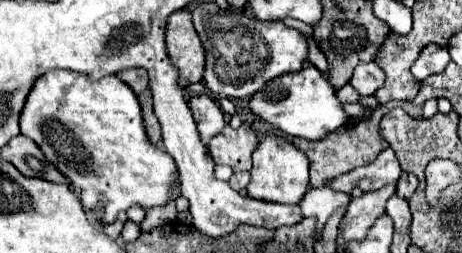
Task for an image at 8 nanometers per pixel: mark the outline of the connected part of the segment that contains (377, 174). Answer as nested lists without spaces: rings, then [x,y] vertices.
[[[392,147],[384,149],[374,163],[370,165],[362,165],[352,169],[350,173],[340,175],[340,179],[332,179],[332,185],[336,191],[344,191],[350,193],[354,187],[360,187],[362,191],[372,191],[372,189],[380,189],[392,181],[398,181],[402,169],[398,163],[398,157],[394,153]]]

